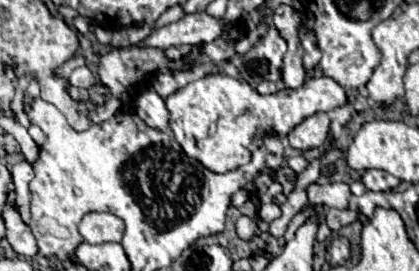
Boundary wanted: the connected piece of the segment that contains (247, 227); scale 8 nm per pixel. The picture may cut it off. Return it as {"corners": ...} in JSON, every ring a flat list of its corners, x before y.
{"corners":[[240,216,240,218,238,218,238,224,236,224,236,230,238,230,238,236,240,236,240,238,248,240,248,238,252,238,252,236,258,234,258,232,268,230,268,224,262,222,258,216,256,216,256,218]]}

